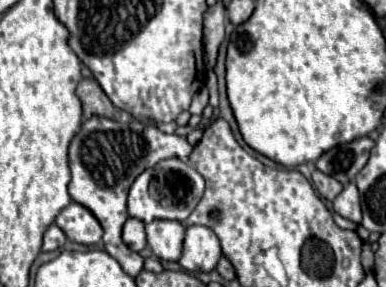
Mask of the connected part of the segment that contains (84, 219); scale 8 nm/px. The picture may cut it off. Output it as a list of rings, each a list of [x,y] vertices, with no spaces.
[[[71,202],[67,208],[63,208],[55,222],[67,234],[67,238],[77,244],[91,246],[97,244],[103,236],[99,220],[91,214],[91,210],[87,210],[77,202]]]

